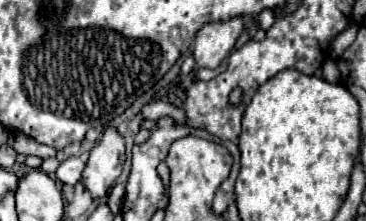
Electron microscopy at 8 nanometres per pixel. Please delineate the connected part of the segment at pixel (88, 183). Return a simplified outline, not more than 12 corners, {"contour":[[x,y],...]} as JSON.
{"contour":[[106,127],[90,149],[82,183],[108,193],[122,173],[124,137]]}

